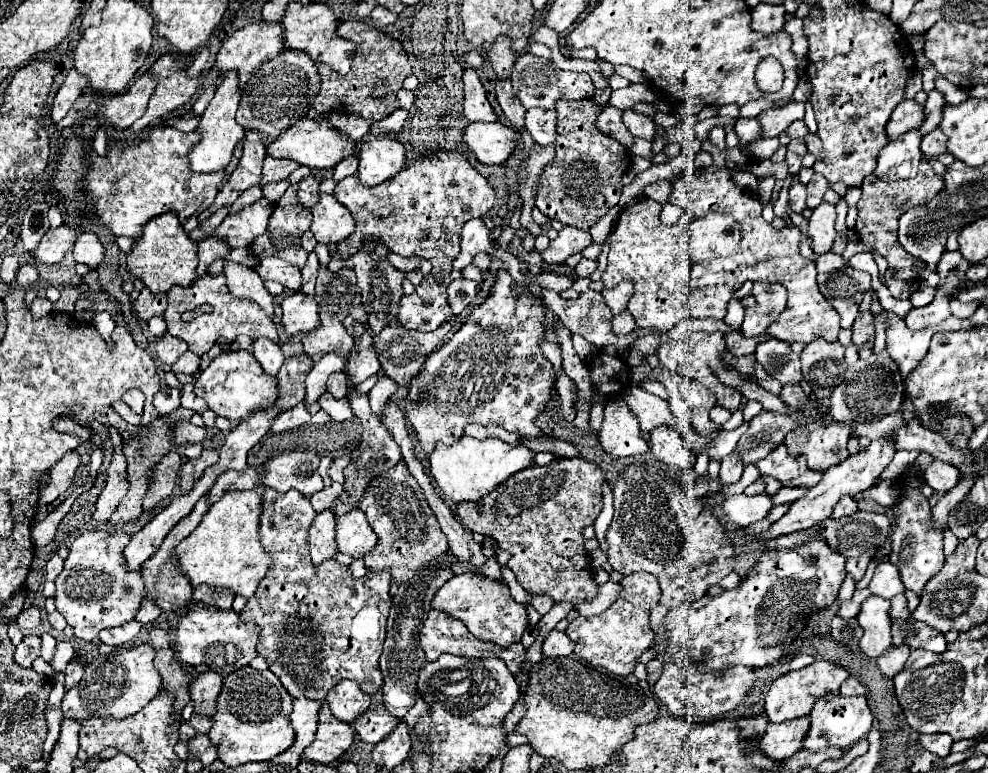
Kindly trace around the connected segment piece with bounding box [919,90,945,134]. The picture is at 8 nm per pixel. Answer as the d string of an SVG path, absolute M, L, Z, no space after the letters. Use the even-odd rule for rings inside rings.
M931 90L931 92L929 92L929 98L927 98L927 102L925 102L925 114L927 114L927 120L925 120L925 124L919 128L921 134L927 134L927 132L931 132L933 128L939 126L943 106L945 106L943 94L937 92L937 90Z

